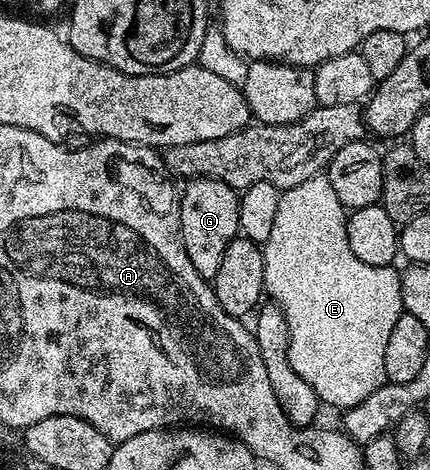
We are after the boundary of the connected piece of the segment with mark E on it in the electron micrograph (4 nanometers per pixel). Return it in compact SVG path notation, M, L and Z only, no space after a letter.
M319 174L308 178L306 182L300 182L300 186L292 186L285 189L280 195L280 206L276 210L276 222L272 222L272 234L268 234L268 242L262 248L264 258L264 289L265 295L273 303L284 310L284 318L288 322L288 362L304 382L308 382L316 390L323 405L331 404L337 410L345 410L364 402L372 390L376 390L381 384L387 383L384 370L384 349L388 347L388 337L392 334L392 326L396 326L396 318L403 314L402 306L402 278L399 269L394 266L368 266L368 262L360 262L356 254L352 254L352 246L348 246L348 234L346 233L346 218L348 212L342 203L336 198L336 190L332 190L332 182L325 174Z

